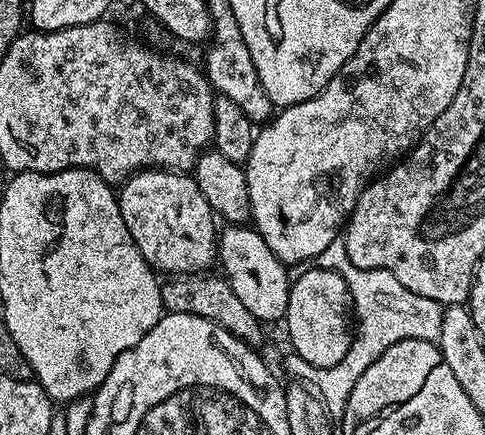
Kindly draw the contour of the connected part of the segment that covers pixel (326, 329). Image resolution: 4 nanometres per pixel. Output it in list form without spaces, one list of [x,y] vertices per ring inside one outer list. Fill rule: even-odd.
[[[309,267],[306,269],[309,270],[307,270],[306,273],[299,274],[298,277],[296,275],[295,280],[292,282],[292,284],[290,284],[290,299],[287,303],[287,311],[283,320],[283,325],[286,325],[286,327],[289,328],[289,341],[291,344],[293,344],[290,345],[292,352],[297,353],[299,356],[305,359],[307,363],[313,365],[315,368],[335,367],[336,364],[343,359],[343,355],[348,353],[349,345],[352,343],[354,338],[354,334],[351,332],[351,325],[349,329],[349,317],[351,321],[351,302],[347,283],[344,282],[344,279],[342,279],[340,274],[338,274],[335,270],[325,270],[316,267]]]

